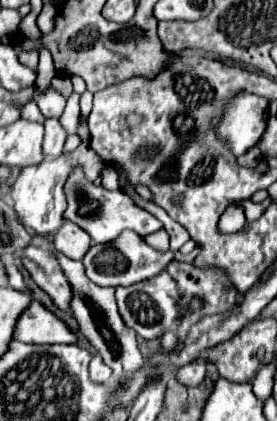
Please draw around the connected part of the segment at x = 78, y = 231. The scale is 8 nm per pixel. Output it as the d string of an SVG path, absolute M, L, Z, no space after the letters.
M66 222L58 234L54 234L54 244L56 250L60 250L62 254L66 254L72 260L82 260L84 254L90 250L90 236L88 232L84 232L82 228L78 228L72 222Z

